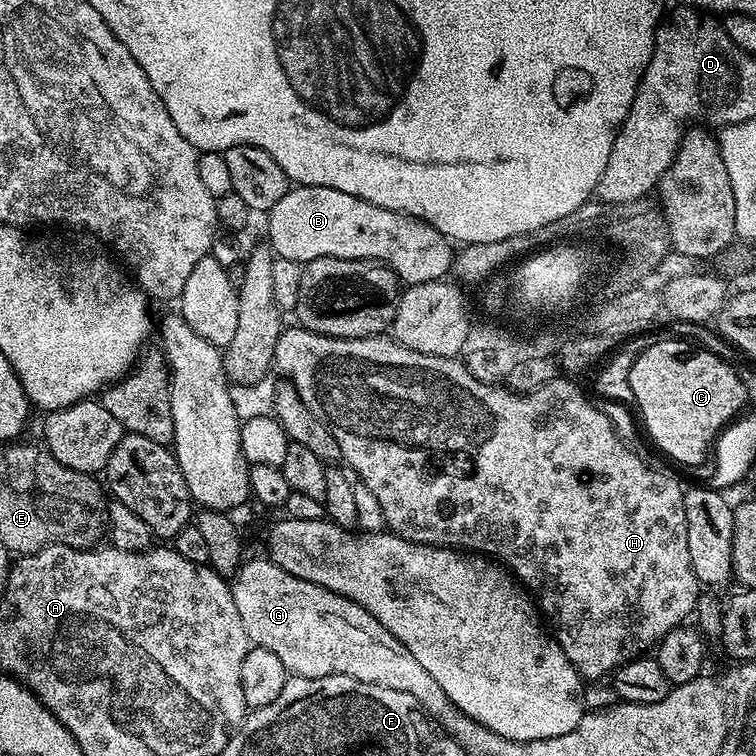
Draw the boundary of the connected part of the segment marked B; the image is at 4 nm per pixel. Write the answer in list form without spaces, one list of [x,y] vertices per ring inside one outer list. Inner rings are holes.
[[[306,184],[289,187],[284,196],[276,199],[276,205],[267,213],[266,220],[269,240],[267,243],[273,253],[282,258],[297,260],[302,266],[323,256],[347,260],[375,260],[387,264],[405,285],[410,285],[447,277],[454,255],[454,248],[448,237],[434,230],[434,226],[430,226],[426,221],[394,210],[386,210],[382,206],[374,206],[362,198],[342,194],[342,190],[326,186]]]

